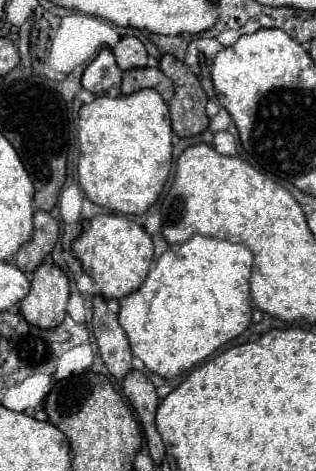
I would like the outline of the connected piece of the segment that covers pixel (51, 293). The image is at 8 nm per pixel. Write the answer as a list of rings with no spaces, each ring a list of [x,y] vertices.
[[[42,263],[34,271],[30,293],[20,301],[24,319],[42,329],[54,329],[66,319],[66,303],[70,297],[70,281],[66,273]]]

